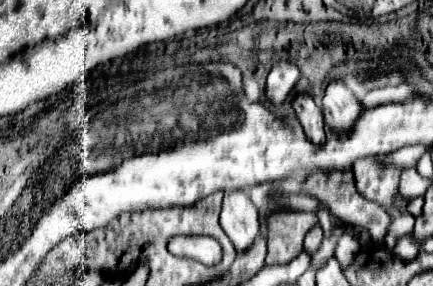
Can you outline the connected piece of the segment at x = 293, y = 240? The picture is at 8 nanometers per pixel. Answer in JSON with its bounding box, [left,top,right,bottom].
[266,212,318,264]

